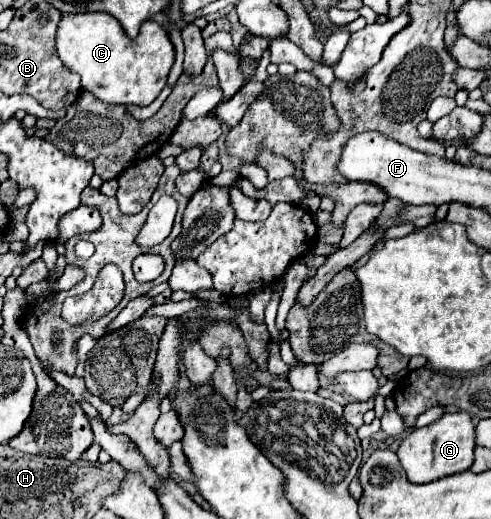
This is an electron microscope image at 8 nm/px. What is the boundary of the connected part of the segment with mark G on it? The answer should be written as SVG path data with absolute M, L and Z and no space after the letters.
M459 411L459 413L445 413L435 423L411 431L401 441L397 455L411 483L431 483L455 473L469 471L473 465L473 451L475 451L475 425L467 413Z

